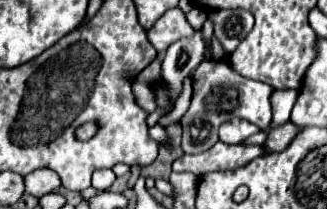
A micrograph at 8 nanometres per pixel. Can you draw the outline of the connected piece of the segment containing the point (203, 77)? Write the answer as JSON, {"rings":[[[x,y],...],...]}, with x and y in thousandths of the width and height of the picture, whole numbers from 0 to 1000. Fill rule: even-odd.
{"rings":[[[624,287],[587,364],[587,488],[557,555],[557,718],[563,737],[612,737],[642,718],[667,670],[667,603],[703,565],[746,565],[789,612],[813,612],[832,574],[826,459],[832,421],[807,392],[783,392],[722,354],[691,287]]]}

